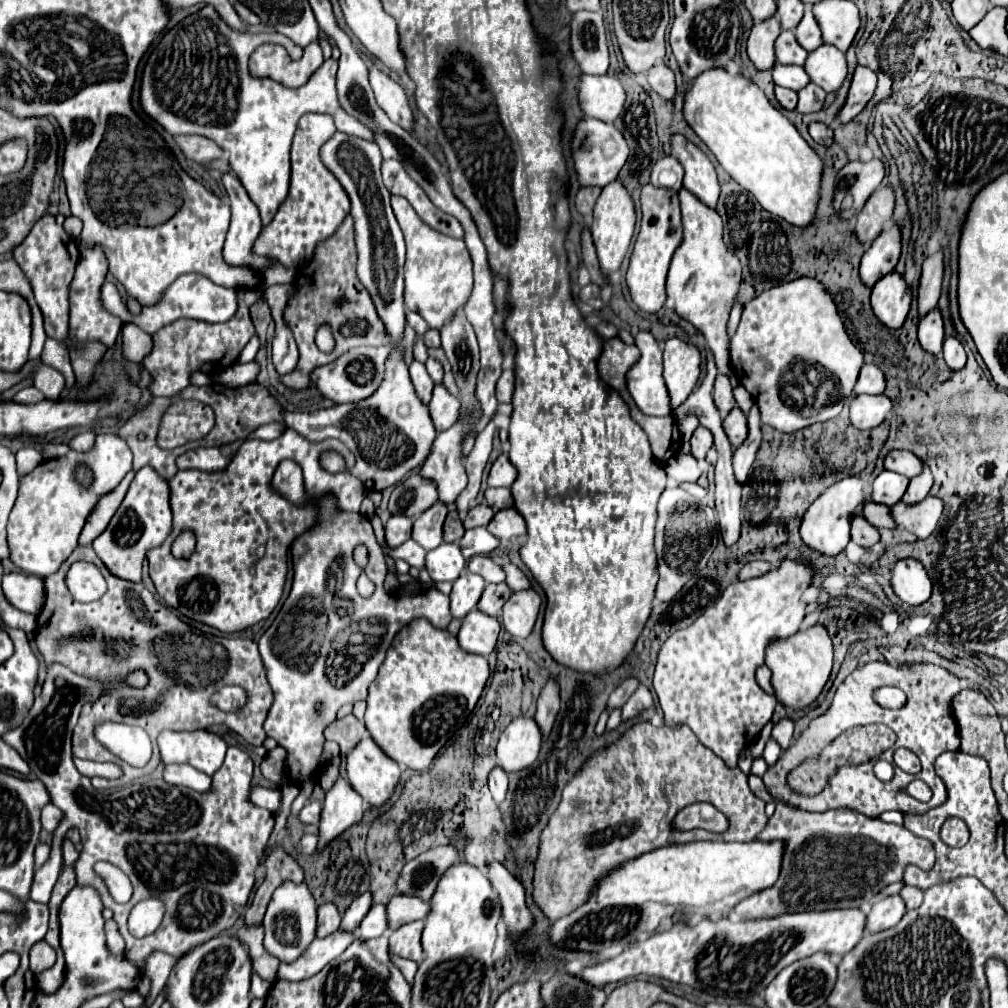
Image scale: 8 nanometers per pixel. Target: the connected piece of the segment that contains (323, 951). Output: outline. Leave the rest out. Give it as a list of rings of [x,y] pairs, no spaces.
[[[336,930],[334,934],[326,936],[326,938],[316,938],[298,960],[286,964],[282,962],[278,972],[276,972],[276,980],[288,980],[288,982],[300,982],[306,980],[314,974],[318,974],[328,962],[332,962],[334,958],[338,958],[348,944],[354,940],[356,936],[350,936],[350,932],[342,932]]]

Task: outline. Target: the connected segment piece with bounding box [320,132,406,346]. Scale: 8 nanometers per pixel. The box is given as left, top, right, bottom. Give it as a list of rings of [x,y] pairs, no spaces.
[[[334,132],[332,138],[326,140],[320,148],[320,160],[336,176],[336,180],[342,184],[350,198],[350,214],[354,218],[354,234],[358,248],[358,280],[370,292],[378,318],[382,320],[386,334],[390,336],[390,344],[394,346],[402,340],[406,328],[406,308],[402,300],[406,244],[402,230],[394,218],[394,212],[390,208],[390,192],[382,184],[382,156],[374,142]]]

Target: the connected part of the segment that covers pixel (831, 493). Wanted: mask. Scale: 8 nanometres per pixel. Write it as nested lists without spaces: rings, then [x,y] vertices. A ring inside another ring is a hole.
[[[850,478],[850,480],[842,480],[834,486],[830,486],[826,492],[822,492],[806,510],[804,518],[802,518],[802,526],[800,526],[800,534],[802,540],[814,548],[820,550],[828,556],[836,556],[840,550],[846,548],[846,544],[850,542],[850,522],[856,514],[860,514],[864,502],[866,502],[866,484],[858,478]]]

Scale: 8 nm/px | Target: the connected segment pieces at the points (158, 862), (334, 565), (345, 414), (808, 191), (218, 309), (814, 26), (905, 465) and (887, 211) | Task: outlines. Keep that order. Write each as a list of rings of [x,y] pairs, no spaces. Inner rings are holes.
[[[50,664],[46,672],[46,680],[42,684],[42,692],[36,696],[32,710],[28,712],[28,716],[18,728],[2,734],[2,740],[10,744],[30,764],[30,770],[36,774],[36,778],[46,784],[52,796],[52,804],[64,810],[64,820],[80,828],[84,848],[76,864],[78,884],[94,886],[100,892],[104,906],[114,912],[114,920],[118,922],[120,934],[126,940],[126,952],[124,952],[126,960],[130,960],[136,968],[142,968],[146,958],[156,950],[162,950],[166,954],[180,954],[178,950],[188,950],[194,944],[210,940],[236,924],[240,914],[246,910],[248,896],[254,888],[254,870],[260,862],[258,854],[262,854],[270,838],[270,832],[274,826],[274,814],[262,808],[254,808],[248,802],[248,788],[252,782],[252,760],[246,752],[234,746],[228,748],[222,768],[212,776],[212,788],[202,794],[184,786],[172,786],[168,782],[152,780],[152,778],[146,782],[134,782],[132,786],[116,790],[112,794],[102,794],[96,788],[92,788],[90,778],[82,776],[74,766],[72,730],[76,726],[82,704],[98,700],[108,690],[110,686],[106,688],[102,682],[94,678],[80,676],[62,664]],[[98,860],[106,860],[118,866],[132,880],[134,894],[126,904],[114,902],[106,890],[104,880],[92,870],[92,866]],[[152,896],[162,898],[168,906],[168,912],[164,916],[162,926],[154,934],[138,940],[128,932],[128,926],[126,926],[128,914],[140,900],[146,900]]]
[[[325,496],[320,498],[320,516],[318,524],[308,530],[306,534],[298,536],[292,544],[292,562],[294,562],[294,584],[290,590],[288,600],[284,602],[282,610],[278,612],[276,620],[262,634],[258,648],[260,658],[266,670],[266,678],[274,692],[274,706],[268,712],[264,722],[264,732],[274,738],[280,746],[288,750],[286,758],[286,774],[294,782],[302,782],[306,776],[314,772],[320,762],[322,746],[324,746],[324,728],[336,718],[336,712],[344,704],[354,704],[366,698],[368,684],[376,678],[380,664],[386,658],[386,652],[394,640],[394,636],[414,618],[428,618],[434,626],[446,628],[452,620],[450,614],[450,596],[442,594],[436,588],[428,588],[426,592],[420,590],[420,582],[406,584],[400,588],[400,594],[416,594],[416,596],[398,596],[384,590],[384,554],[378,546],[372,524],[360,512],[339,512],[336,508],[336,498]],[[358,544],[368,548],[368,564],[360,568],[352,554]],[[366,572],[368,578],[376,584],[376,592],[370,598],[362,598],[356,592],[358,576]]]
[[[394,346],[386,360],[384,380],[378,390],[364,400],[334,404],[330,408],[322,408],[316,412],[286,412],[286,426],[294,428],[308,440],[324,440],[338,438],[342,440],[354,454],[356,466],[354,476],[364,482],[364,486],[372,490],[384,490],[396,482],[400,482],[410,470],[418,468],[434,442],[436,430],[428,412],[428,406],[416,396],[402,348]]]
[[[712,68],[688,86],[684,116],[730,178],[748,190],[764,210],[798,228],[808,228],[814,222],[822,160],[754,82],[746,76],[732,76],[722,68]]]
[[[184,274],[178,280],[174,280],[162,292],[160,300],[146,306],[146,308],[142,308],[142,312],[138,316],[132,314],[126,308],[126,304],[122,302],[122,296],[118,294],[114,282],[108,282],[102,288],[102,300],[112,310],[112,314],[122,314],[124,322],[134,322],[136,326],[140,326],[144,332],[150,332],[150,334],[154,334],[162,326],[172,324],[172,322],[176,322],[180,318],[194,318],[194,320],[204,320],[204,322],[226,322],[226,320],[230,320],[230,316],[234,316],[234,312],[238,308],[236,289],[216,286],[206,276],[196,276],[196,274]]]
[[[810,6],[806,8],[802,22],[798,24],[798,28],[794,32],[796,32],[796,38],[798,38],[800,46],[806,48],[808,52],[812,52],[818,46],[822,46],[822,32],[820,32],[820,26],[818,26],[818,22],[816,22]]]
[[[892,450],[886,460],[884,460],[884,468],[890,470],[890,472],[896,472],[896,474],[902,474],[902,476],[908,476],[908,478],[914,478],[922,472],[924,464],[920,458],[916,458],[912,452],[906,452],[906,450]]]
[[[882,184],[856,214],[856,236],[860,236],[864,244],[870,244],[882,232],[884,224],[892,220],[894,200],[894,188],[890,184]]]

